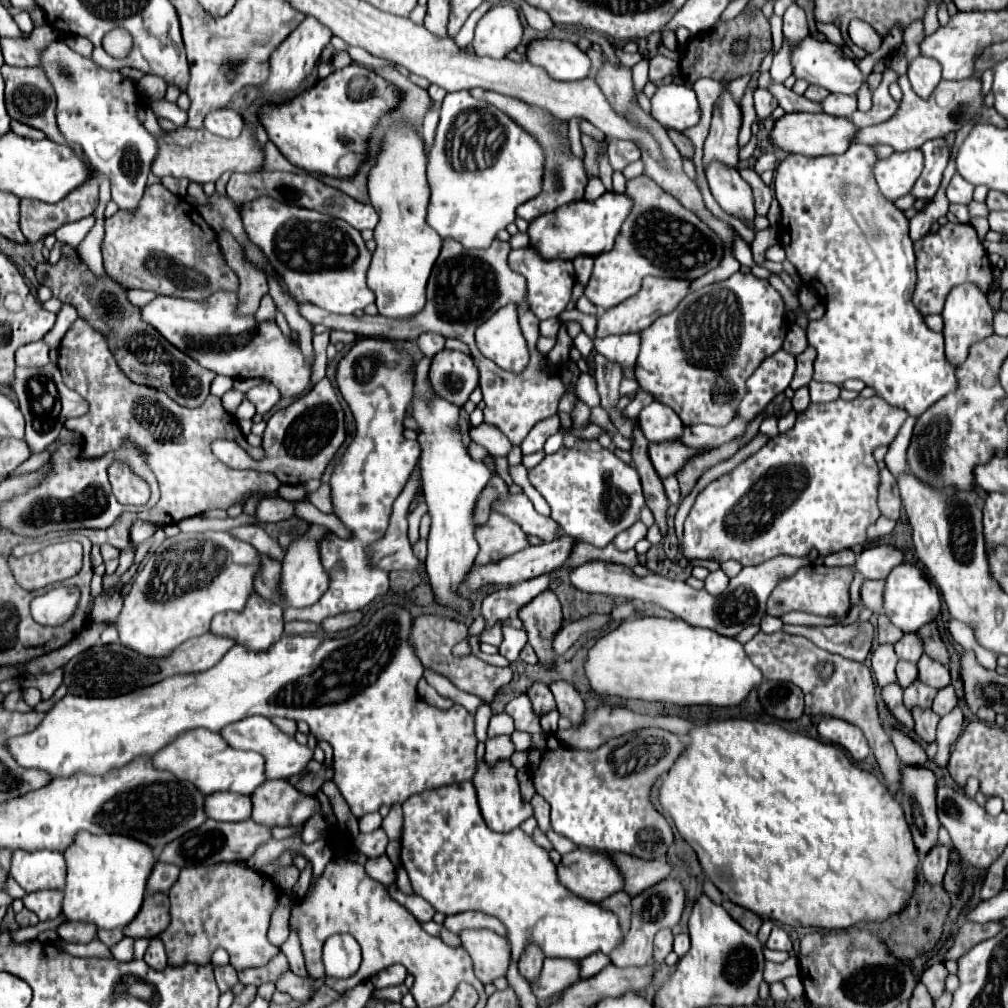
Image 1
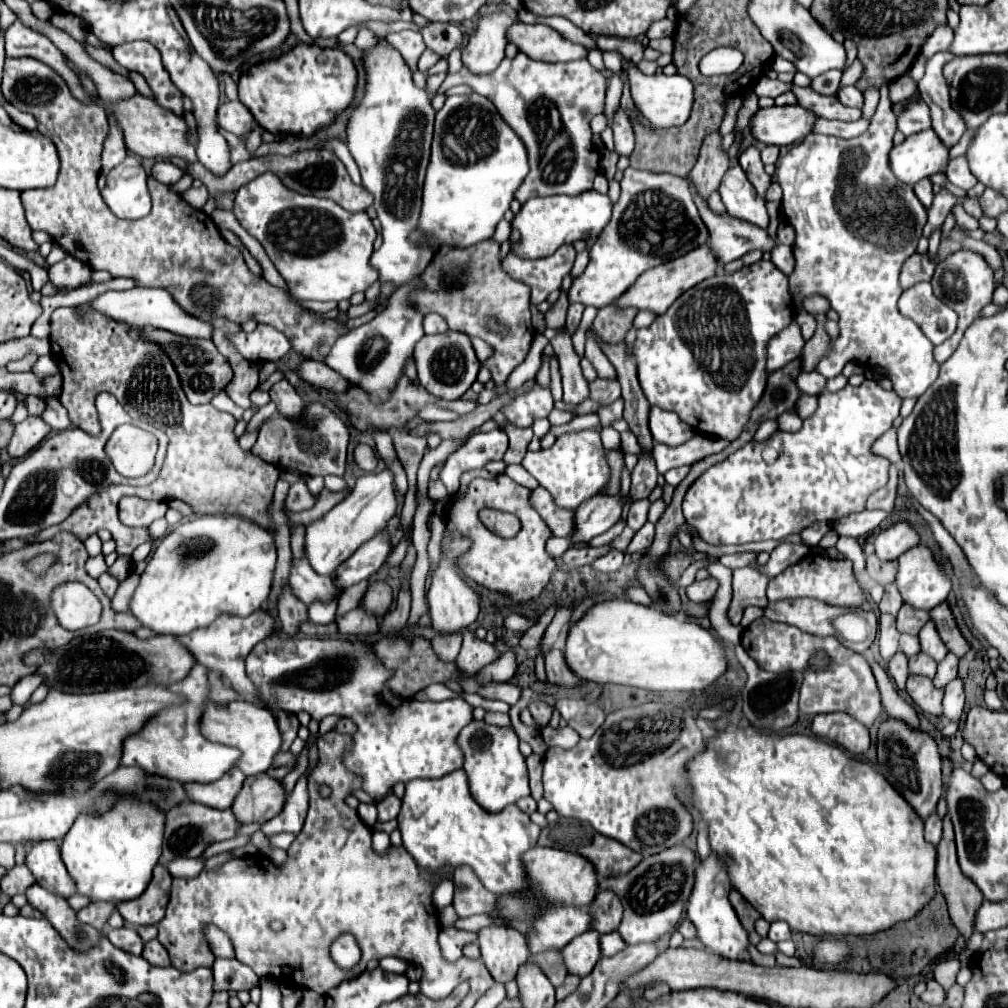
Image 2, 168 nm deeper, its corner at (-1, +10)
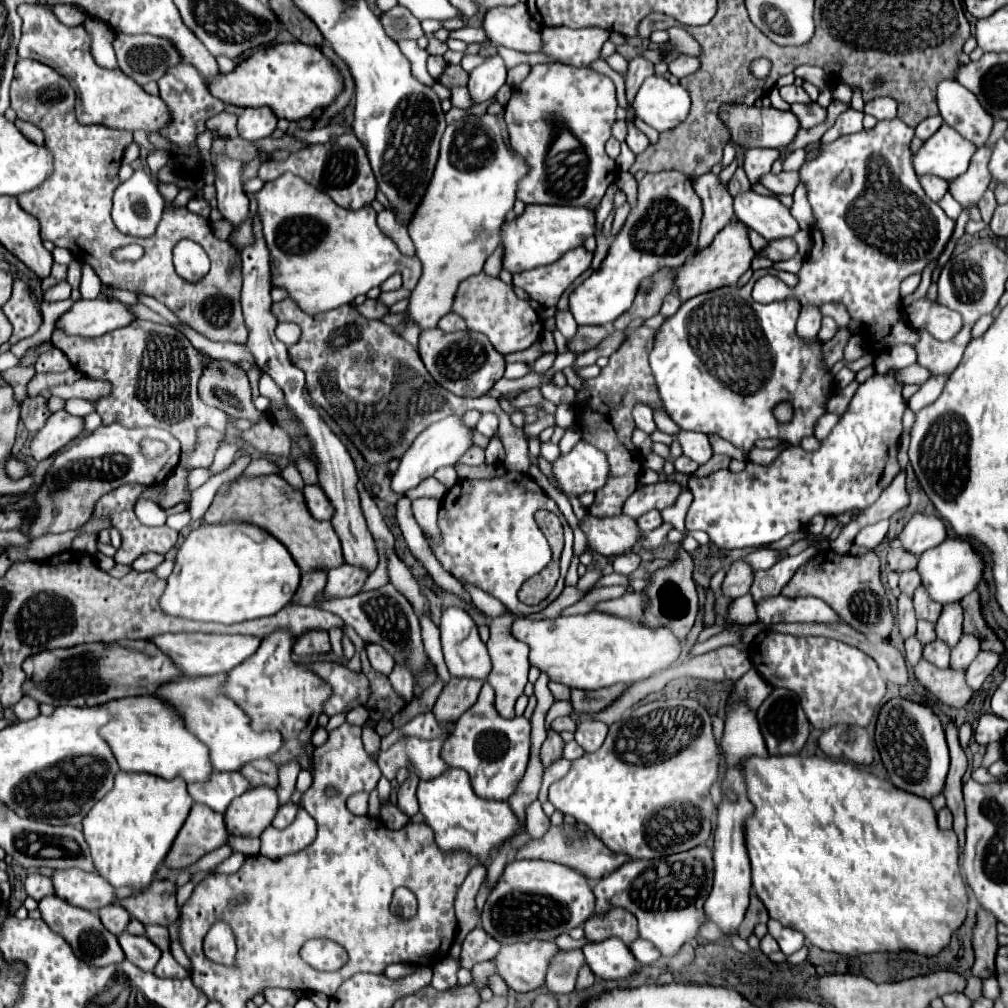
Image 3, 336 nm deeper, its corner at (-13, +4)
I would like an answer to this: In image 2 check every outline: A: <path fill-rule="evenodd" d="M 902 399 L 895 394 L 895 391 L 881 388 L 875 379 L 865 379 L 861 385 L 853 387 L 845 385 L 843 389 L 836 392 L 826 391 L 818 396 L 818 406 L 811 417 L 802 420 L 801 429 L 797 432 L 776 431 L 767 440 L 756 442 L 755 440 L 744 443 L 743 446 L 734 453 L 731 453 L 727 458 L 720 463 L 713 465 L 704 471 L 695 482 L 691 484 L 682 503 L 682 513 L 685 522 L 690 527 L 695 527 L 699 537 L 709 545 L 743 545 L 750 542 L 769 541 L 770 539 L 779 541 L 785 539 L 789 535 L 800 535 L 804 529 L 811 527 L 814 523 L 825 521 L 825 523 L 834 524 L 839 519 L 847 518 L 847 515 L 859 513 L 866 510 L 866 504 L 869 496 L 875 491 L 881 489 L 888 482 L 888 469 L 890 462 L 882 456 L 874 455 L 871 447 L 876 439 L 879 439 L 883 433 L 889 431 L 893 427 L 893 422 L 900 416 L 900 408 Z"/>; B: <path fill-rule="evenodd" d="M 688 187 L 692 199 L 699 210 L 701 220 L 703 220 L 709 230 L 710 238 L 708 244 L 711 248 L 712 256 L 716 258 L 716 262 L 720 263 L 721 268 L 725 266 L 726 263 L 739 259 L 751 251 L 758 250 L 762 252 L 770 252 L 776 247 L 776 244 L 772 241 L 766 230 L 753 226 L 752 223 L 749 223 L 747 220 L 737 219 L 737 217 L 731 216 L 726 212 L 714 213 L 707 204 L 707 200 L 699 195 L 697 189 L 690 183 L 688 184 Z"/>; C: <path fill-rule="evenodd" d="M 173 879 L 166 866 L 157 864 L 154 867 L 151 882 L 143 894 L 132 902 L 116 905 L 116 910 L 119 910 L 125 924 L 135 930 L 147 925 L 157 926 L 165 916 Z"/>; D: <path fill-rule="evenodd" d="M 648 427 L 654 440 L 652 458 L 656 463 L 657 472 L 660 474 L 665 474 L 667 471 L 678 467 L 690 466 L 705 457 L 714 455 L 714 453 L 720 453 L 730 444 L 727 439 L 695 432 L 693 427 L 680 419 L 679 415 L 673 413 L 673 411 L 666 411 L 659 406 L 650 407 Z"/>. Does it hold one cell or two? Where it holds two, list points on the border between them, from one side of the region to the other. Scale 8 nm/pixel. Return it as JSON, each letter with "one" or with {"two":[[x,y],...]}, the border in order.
{"A":"one","B":"one","C":"one","D":{"two":[[696,432],[685,442],[675,445],[654,442]]}}

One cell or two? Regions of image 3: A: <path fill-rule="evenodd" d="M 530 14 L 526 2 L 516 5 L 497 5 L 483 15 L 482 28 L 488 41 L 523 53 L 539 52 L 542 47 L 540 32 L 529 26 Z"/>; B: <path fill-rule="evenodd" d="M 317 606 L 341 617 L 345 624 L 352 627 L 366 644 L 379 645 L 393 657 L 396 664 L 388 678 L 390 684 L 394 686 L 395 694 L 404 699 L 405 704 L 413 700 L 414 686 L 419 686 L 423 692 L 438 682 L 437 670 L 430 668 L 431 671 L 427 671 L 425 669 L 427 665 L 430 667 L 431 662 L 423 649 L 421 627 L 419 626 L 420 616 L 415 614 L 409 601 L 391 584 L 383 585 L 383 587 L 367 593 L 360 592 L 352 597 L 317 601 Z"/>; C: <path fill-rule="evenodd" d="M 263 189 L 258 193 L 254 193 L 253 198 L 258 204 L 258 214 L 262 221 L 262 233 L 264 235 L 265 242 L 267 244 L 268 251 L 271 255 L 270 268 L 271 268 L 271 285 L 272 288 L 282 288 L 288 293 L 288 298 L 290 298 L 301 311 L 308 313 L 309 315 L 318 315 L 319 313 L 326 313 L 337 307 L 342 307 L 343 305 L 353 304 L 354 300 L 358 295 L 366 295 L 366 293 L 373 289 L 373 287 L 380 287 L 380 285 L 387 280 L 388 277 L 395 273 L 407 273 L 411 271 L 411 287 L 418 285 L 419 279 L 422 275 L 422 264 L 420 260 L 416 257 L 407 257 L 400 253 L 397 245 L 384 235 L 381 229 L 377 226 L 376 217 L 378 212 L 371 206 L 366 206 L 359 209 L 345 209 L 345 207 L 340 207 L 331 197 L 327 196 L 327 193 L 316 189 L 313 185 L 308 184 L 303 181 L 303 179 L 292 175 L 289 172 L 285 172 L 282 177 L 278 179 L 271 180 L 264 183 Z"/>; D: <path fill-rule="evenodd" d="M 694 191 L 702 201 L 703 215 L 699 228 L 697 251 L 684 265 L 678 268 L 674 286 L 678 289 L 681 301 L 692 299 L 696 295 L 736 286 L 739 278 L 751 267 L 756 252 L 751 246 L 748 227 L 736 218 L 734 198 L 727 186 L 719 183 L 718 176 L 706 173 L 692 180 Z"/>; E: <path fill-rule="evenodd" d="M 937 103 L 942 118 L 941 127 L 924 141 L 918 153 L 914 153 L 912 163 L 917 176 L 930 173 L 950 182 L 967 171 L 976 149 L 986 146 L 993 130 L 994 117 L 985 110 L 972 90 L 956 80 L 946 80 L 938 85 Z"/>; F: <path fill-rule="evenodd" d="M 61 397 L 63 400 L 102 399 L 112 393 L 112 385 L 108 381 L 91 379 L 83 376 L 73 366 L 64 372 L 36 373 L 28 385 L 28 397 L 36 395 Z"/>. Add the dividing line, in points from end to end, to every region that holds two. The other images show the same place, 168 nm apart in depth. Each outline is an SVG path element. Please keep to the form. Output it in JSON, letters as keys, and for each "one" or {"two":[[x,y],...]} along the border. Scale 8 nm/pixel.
{"A":"one","B":{"two":[[396,664],[403,663],[407,667],[411,673],[414,685]]},"C":"one","D":{"two":[[735,218],[705,248],[696,253]]},"E":{"two":[[942,122],[952,126],[978,147]]},"F":{"two":[[84,376],[71,383],[53,386],[48,393]]}}

